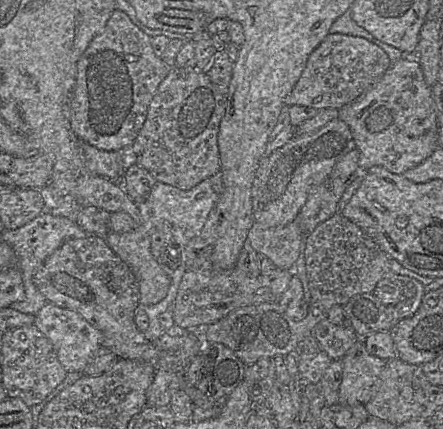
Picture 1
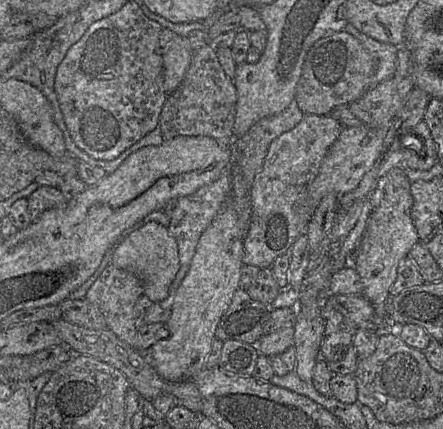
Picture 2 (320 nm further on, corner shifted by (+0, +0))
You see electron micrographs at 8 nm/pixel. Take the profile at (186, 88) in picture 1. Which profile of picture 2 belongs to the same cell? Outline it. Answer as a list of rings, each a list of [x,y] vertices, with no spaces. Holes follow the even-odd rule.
[[[213,44],[193,49],[191,63],[183,81],[168,95],[162,108],[159,125],[163,139],[169,141],[176,136],[208,136],[221,146],[230,146],[234,140],[236,104],[236,87],[220,65]]]

